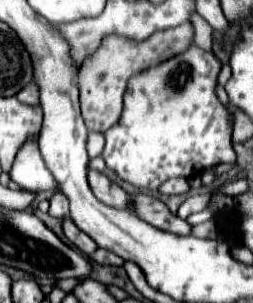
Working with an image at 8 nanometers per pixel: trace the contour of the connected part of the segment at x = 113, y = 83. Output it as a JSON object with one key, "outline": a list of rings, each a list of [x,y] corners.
{"outline":[[[185,22],[177,28],[161,30],[143,42],[129,42],[129,40],[117,38],[117,36],[105,38],[101,48],[93,56],[87,58],[87,62],[83,64],[83,68],[79,72],[81,110],[83,110],[85,126],[95,132],[105,132],[111,126],[115,126],[121,118],[123,94],[125,94],[129,78],[185,52],[193,44],[193,36],[195,36],[193,26],[189,22]]]}

